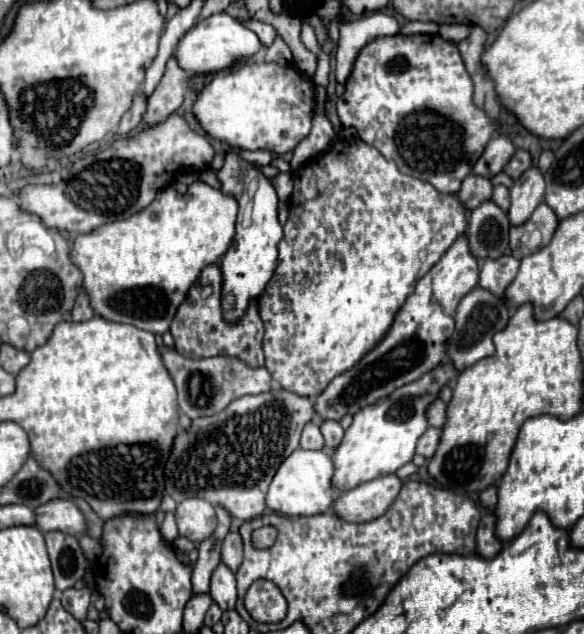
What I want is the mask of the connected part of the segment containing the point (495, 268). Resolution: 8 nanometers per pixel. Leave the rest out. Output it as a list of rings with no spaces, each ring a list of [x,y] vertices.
[[[501,255],[497,259],[483,259],[481,273],[479,273],[479,287],[491,291],[493,295],[501,297],[507,285],[515,279],[519,271],[519,259],[513,255]]]

